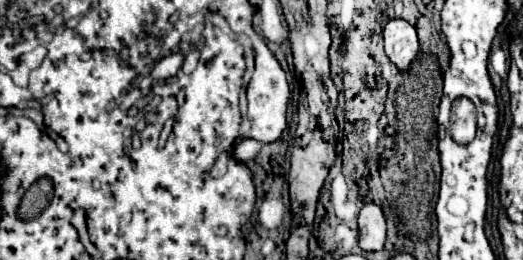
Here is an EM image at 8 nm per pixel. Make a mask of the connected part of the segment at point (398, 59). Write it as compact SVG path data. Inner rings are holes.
M392 19L384 27L384 45L388 59L398 67L398 71L406 71L420 51L416 29L404 19Z

